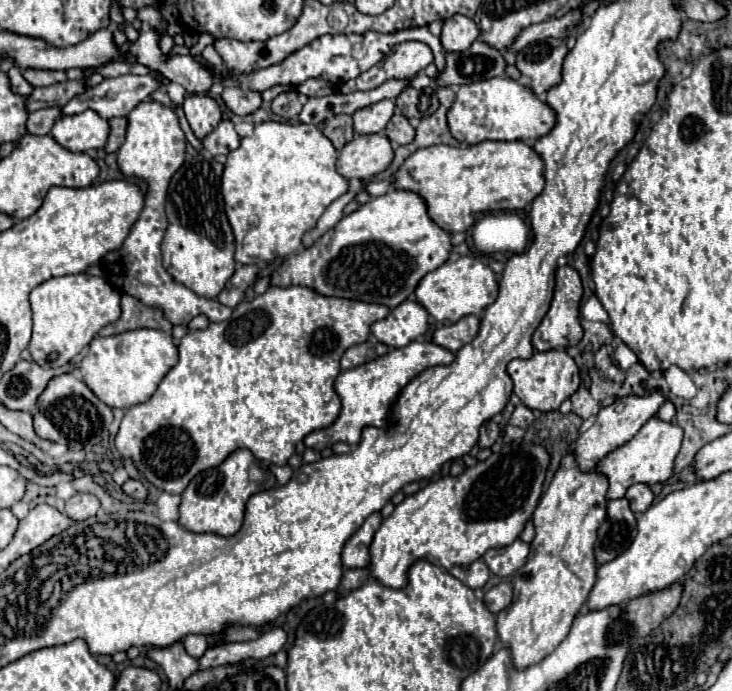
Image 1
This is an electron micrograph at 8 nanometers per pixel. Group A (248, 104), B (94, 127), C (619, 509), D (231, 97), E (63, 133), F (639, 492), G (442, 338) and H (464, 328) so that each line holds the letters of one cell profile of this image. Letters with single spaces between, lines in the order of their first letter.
A D
B E
C
F
G H

